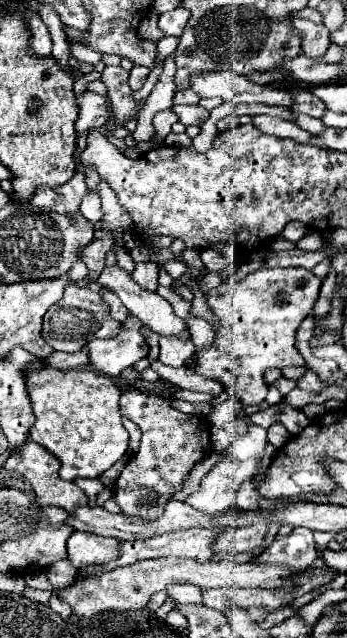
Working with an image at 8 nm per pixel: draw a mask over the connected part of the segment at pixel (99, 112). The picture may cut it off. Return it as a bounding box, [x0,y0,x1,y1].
[77,91,113,133]

